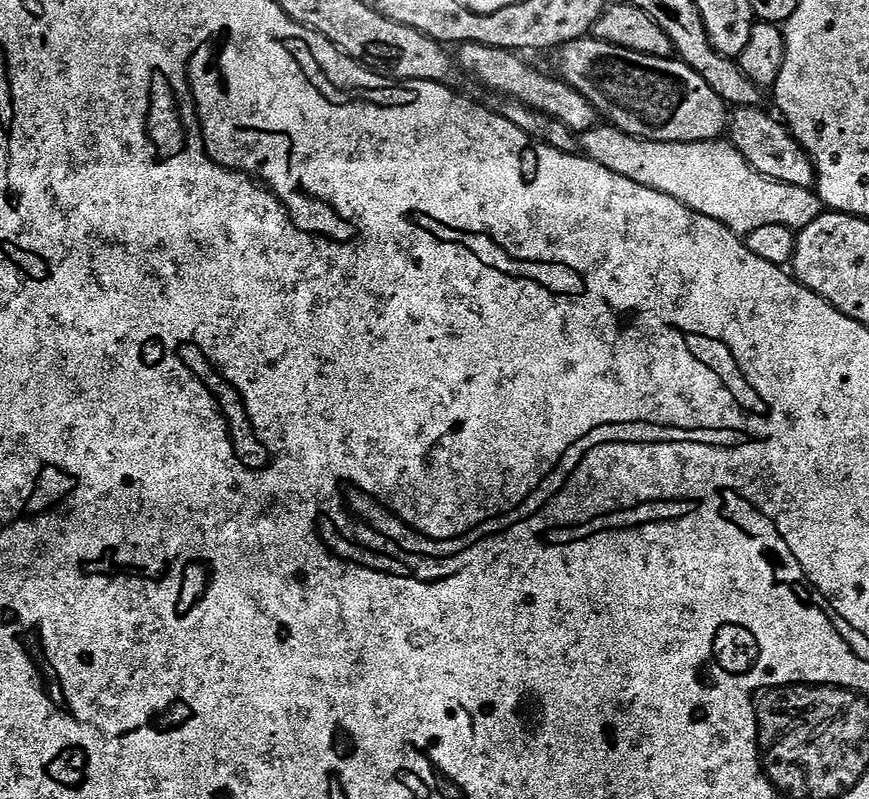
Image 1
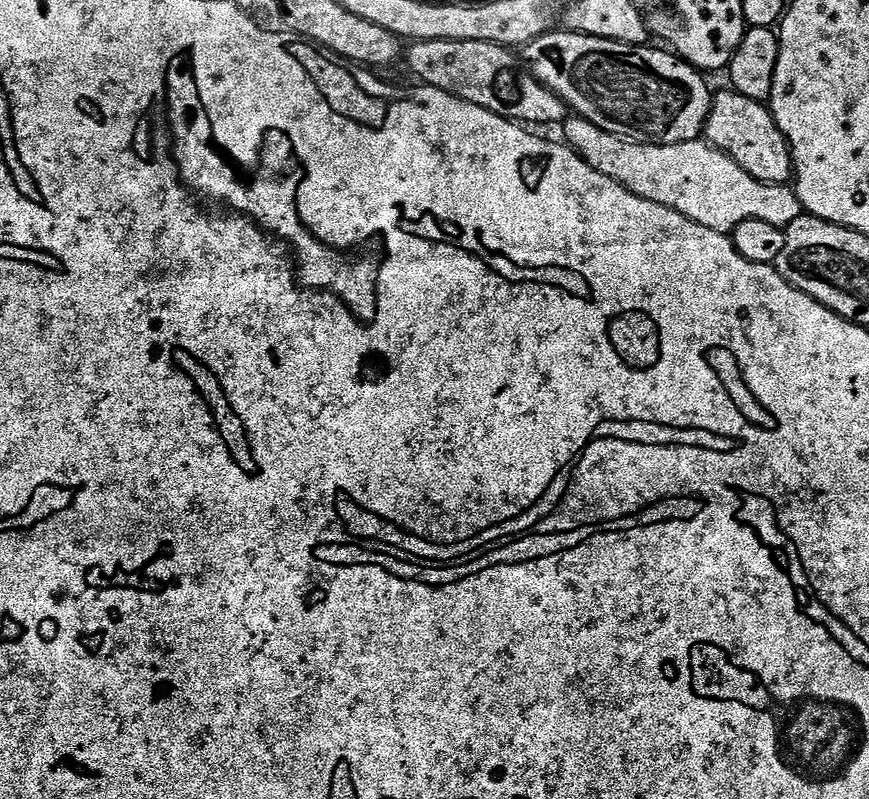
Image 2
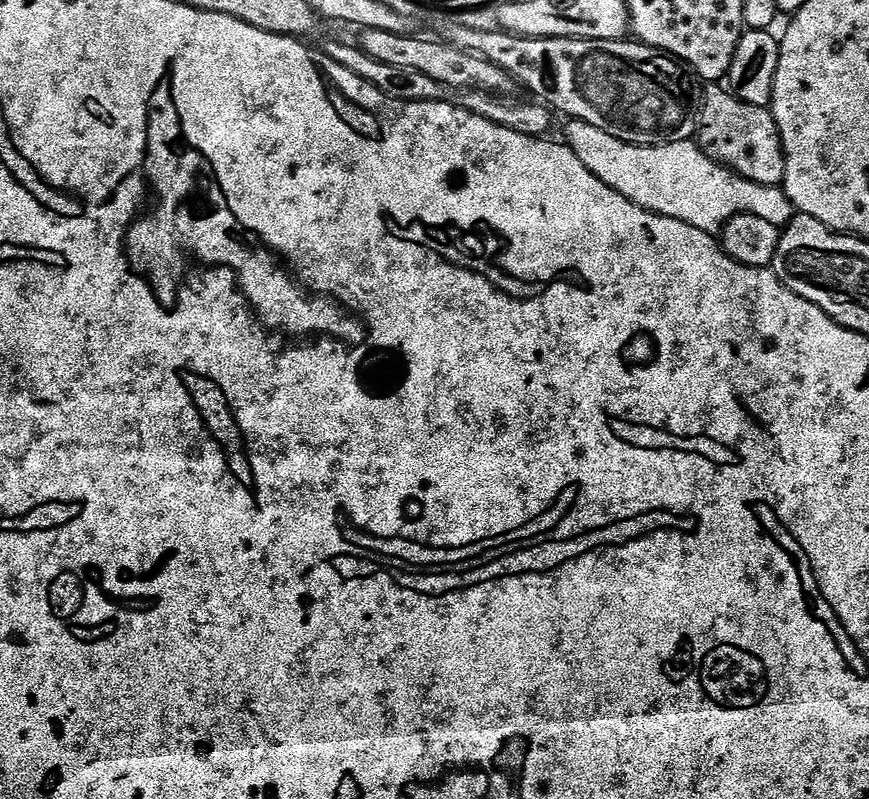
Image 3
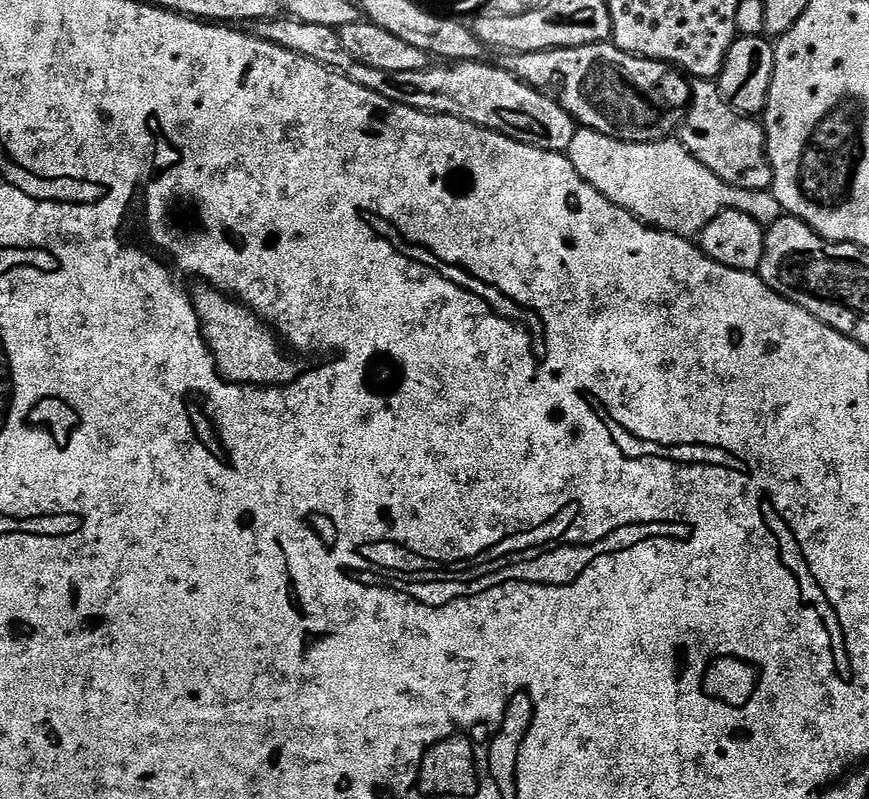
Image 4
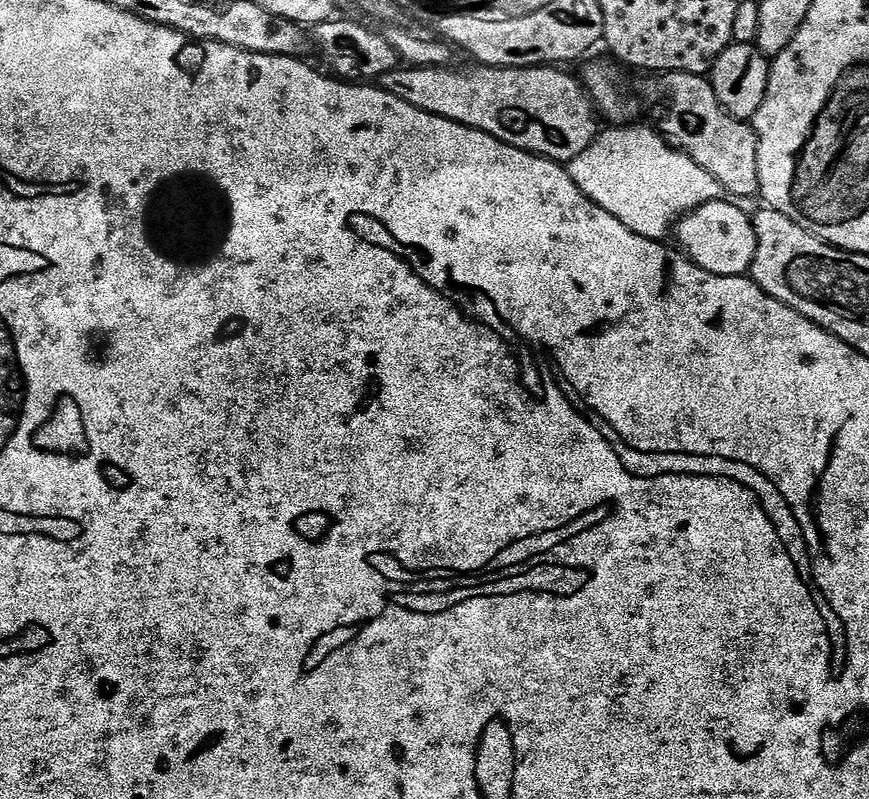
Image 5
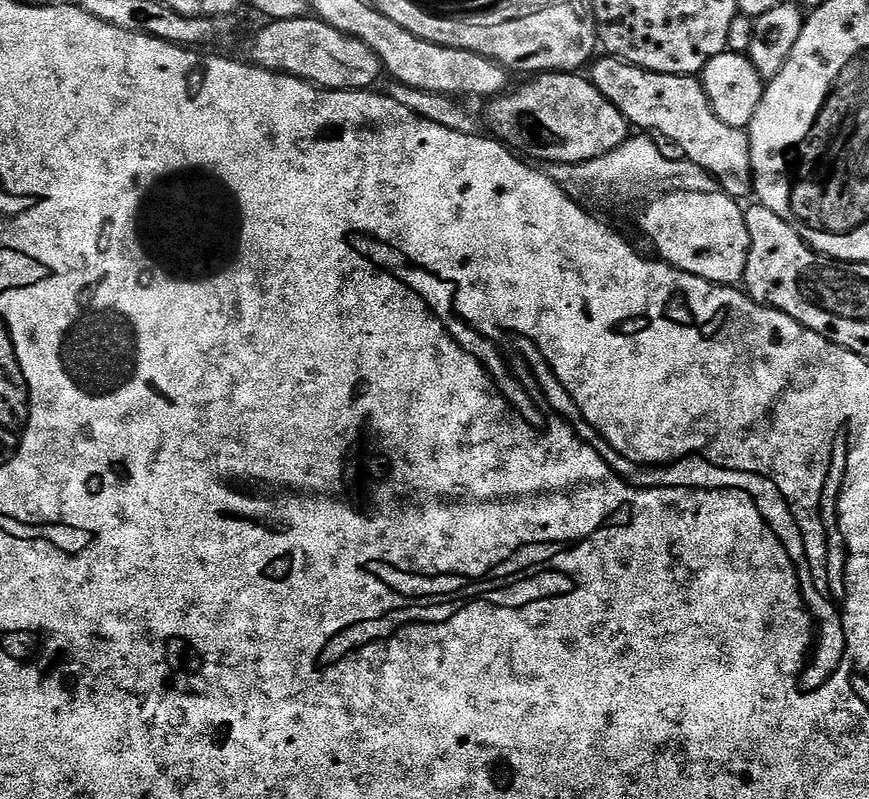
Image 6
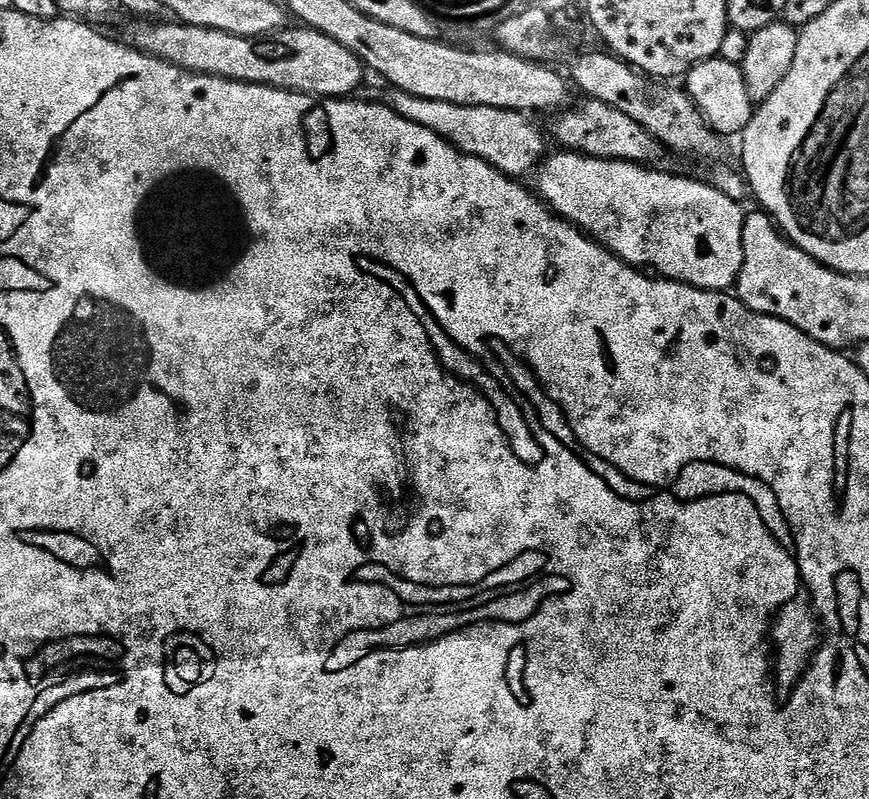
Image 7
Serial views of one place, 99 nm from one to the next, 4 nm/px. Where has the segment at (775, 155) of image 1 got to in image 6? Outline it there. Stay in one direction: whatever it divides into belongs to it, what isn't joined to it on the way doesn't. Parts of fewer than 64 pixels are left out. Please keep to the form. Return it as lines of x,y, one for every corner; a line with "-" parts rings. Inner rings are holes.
596,58
591,61
590,79
592,84
623,114
633,129
644,134
655,134
661,141
669,140
676,144
681,157
706,170
716,179
717,185
733,198
741,198
747,192
751,193
754,188
754,177
752,175
752,155
750,154
750,142
748,133
743,128
726,126
718,114
710,106
710,102
704,93
704,86
694,76
675,76
674,74
658,74
647,72
645,68
639,68
628,64
624,60
615,58

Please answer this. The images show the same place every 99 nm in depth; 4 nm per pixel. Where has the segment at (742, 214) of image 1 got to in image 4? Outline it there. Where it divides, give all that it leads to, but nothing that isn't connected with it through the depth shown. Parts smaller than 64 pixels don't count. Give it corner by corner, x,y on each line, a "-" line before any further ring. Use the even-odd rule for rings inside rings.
580,126
566,155
574,170
578,170
580,177
590,182
594,190
636,219
664,232
699,237
708,223
723,212
750,214
750,218
765,226
772,225
782,215
778,198
771,190
742,190
722,182
718,174
706,170
706,166
691,156
676,138
658,138
649,144
635,144

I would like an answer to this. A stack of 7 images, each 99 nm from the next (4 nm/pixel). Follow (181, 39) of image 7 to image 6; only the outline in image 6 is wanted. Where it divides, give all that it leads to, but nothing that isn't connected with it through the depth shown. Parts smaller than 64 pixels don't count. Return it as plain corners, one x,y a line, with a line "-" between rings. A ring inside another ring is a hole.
305,14
293,20
274,20
248,44
247,59
257,68
297,76
307,84
329,90
368,90
379,76
382,65
378,54
358,38
342,34
334,26

